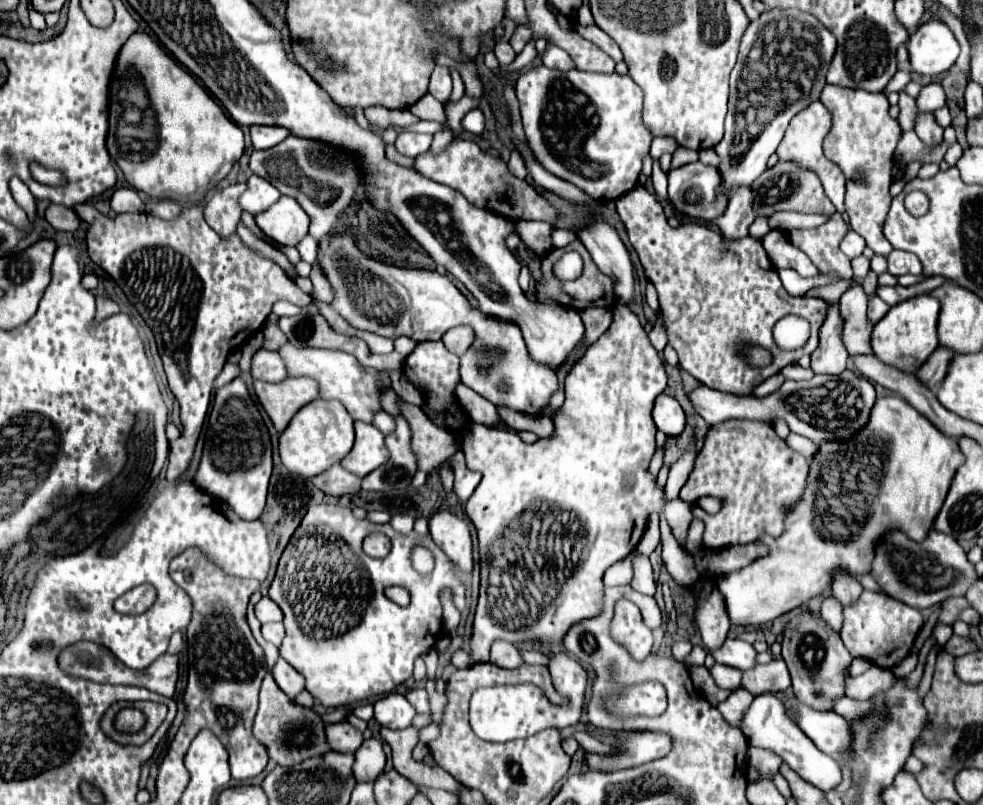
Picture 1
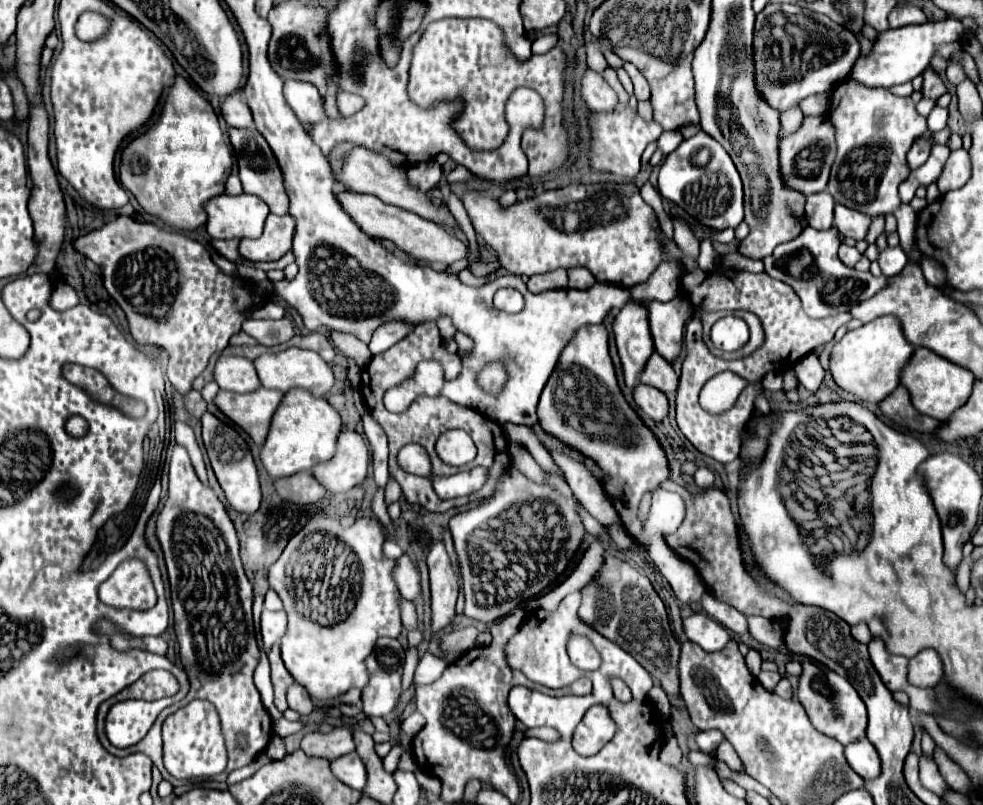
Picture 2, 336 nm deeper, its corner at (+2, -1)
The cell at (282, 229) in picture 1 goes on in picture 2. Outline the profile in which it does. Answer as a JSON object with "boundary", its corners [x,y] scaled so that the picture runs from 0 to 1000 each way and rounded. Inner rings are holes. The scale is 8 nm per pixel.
{"boundary":[[[275,266],[264,296],[246,296],[244,316],[250,323],[285,323],[295,308],[301,286],[301,273],[297,268]]]}

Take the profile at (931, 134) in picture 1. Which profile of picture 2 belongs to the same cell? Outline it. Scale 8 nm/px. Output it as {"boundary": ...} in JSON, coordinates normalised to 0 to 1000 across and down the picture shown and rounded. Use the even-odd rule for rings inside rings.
{"boundary":[[[944,84],[940,89],[940,104],[938,104],[938,119],[944,122],[944,124],[954,124],[958,117],[962,114],[962,107],[960,102],[948,89],[948,84]]]}

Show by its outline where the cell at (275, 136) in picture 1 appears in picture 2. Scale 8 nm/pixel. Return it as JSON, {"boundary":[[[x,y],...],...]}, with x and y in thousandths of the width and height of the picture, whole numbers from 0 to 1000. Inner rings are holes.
{"boundary":[[[238,117],[226,124],[226,144],[230,154],[236,159],[256,159],[258,157],[256,137],[246,124],[246,117]]]}

